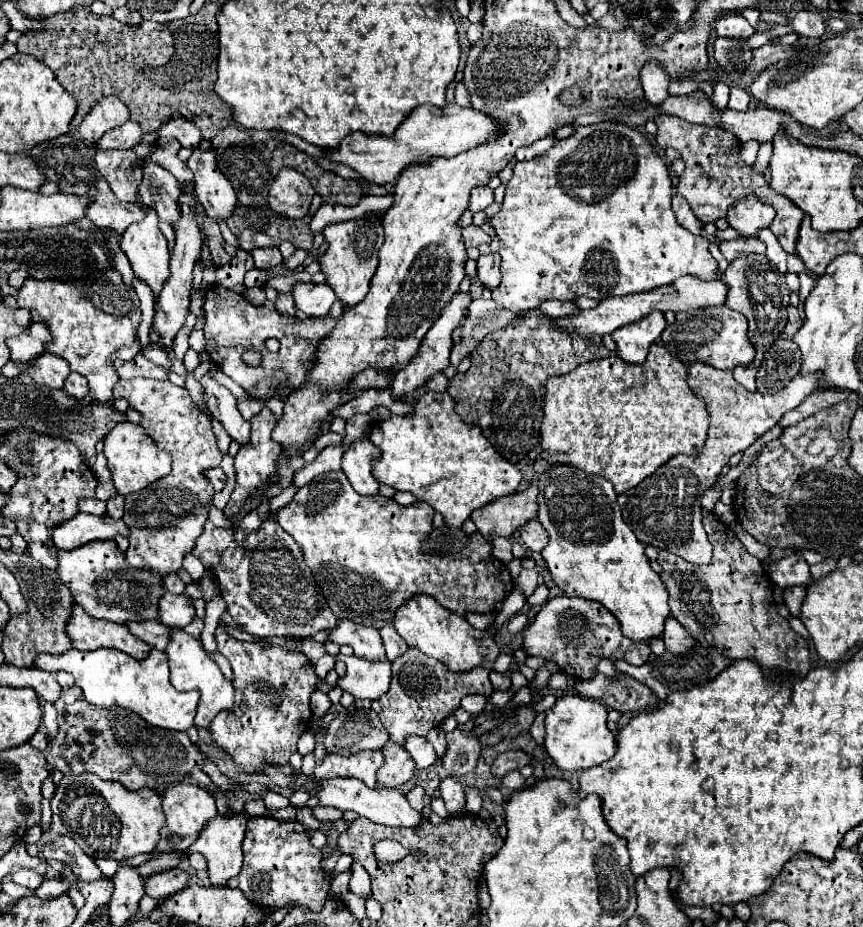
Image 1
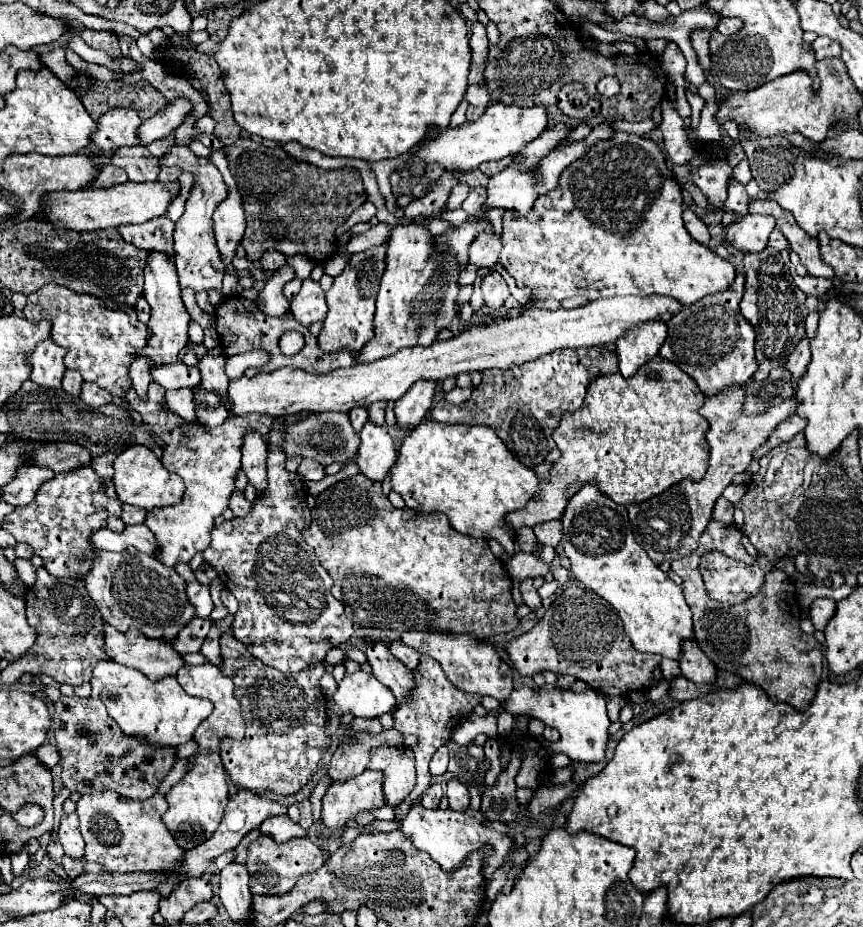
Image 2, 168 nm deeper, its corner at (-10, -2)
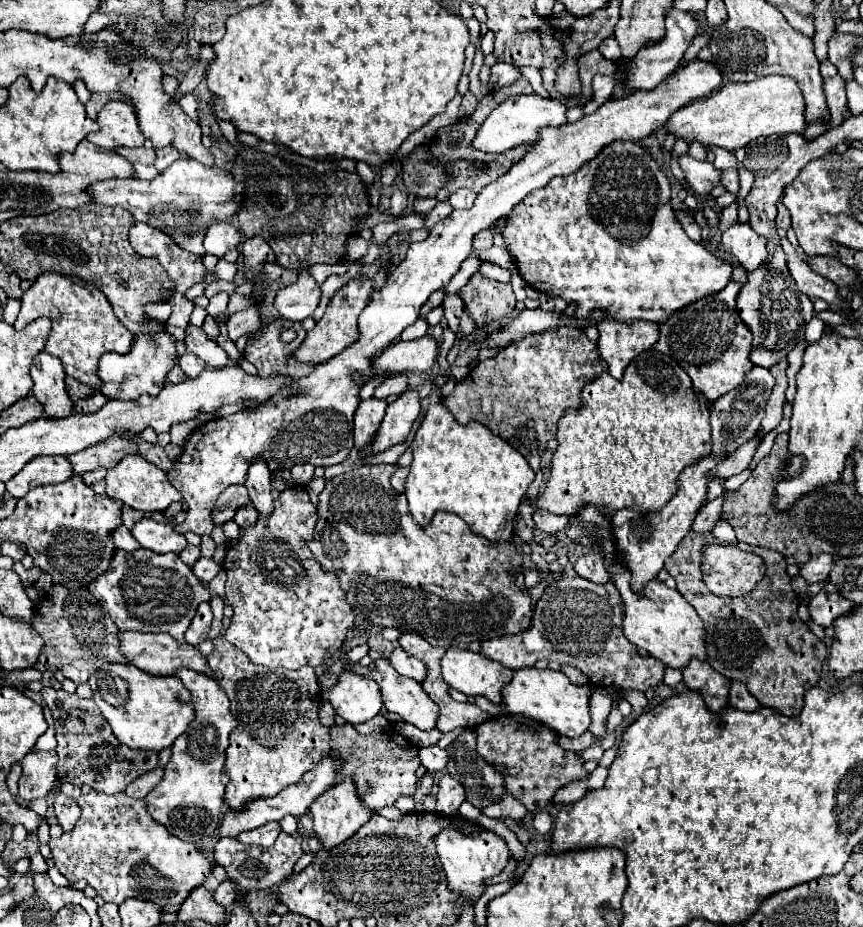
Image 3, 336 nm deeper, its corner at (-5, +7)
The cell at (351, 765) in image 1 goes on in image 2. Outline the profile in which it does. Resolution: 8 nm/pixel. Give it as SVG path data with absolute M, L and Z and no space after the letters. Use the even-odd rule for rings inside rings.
M365 769L361 775L347 779L347 783L333 781L323 797L321 817L333 831L343 829L347 819L353 819L359 811L385 805L383 795L383 771Z

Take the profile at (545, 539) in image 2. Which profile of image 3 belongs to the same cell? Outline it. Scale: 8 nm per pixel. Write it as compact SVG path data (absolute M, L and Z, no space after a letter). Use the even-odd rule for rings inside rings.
M536 510L534 512L534 524L538 530L542 530L546 534L556 534L568 526L568 518L552 514L548 510Z

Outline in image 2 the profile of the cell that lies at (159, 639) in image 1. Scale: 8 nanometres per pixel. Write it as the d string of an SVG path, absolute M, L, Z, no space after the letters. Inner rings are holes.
M191 619L181 631L179 635L171 641L173 649L177 653L197 653L199 647L203 645L207 633L211 629L211 619Z

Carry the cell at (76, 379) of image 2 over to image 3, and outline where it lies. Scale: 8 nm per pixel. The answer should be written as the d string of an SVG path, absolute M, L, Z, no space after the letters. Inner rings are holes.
M66 378L66 384L68 384L68 396L76 402L76 400L84 400L84 398L90 398L90 394L94 394L96 390L74 380L74 378Z

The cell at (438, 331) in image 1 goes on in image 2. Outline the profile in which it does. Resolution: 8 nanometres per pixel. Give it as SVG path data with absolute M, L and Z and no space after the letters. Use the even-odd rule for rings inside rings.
M419 379L411 385L411 391L403 395L403 399L395 401L395 415L397 415L397 427L409 429L415 423L421 423L431 409L433 395L435 395L437 381Z

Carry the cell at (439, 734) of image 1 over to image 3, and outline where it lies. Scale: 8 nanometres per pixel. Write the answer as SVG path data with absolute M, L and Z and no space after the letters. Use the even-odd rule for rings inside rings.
M467 729L448 746L448 774L462 782L466 790L466 800L474 808L486 808L494 804L504 794L502 774L488 766L476 752L477 733Z

